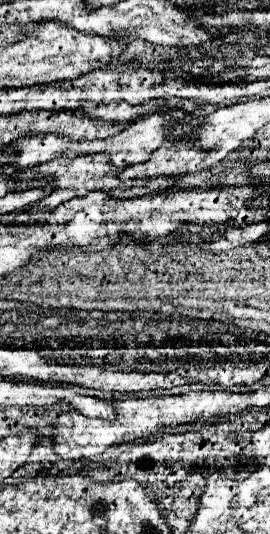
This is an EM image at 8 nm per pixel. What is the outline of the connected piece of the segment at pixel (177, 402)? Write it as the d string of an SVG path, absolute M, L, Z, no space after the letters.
M204 390L190 391L182 396L150 396L150 398L134 398L134 400L114 400L116 420L88 418L74 408L64 410L54 420L54 428L58 430L52 436L54 452L62 460L88 460L96 454L102 454L106 448L132 442L132 440L148 438L165 427L178 427L196 420L207 421L224 416L224 391Z

